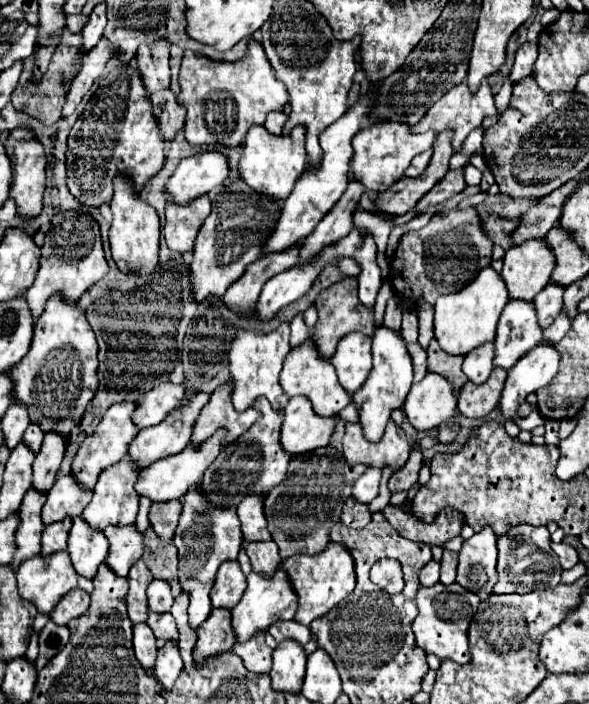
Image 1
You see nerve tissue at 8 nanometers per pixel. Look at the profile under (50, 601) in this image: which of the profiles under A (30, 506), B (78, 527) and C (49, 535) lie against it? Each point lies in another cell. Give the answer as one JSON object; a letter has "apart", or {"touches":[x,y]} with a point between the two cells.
{"A":{"touches":[26,560]},"B":{"touches":[71,563]},"C":{"touches":[52,554]}}

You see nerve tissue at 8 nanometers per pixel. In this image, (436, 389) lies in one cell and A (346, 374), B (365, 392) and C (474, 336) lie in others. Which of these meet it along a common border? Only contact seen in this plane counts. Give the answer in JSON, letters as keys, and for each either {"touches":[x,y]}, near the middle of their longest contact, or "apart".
{"A":"apart","B":{"touches":[407,394]},"C":"apart"}

